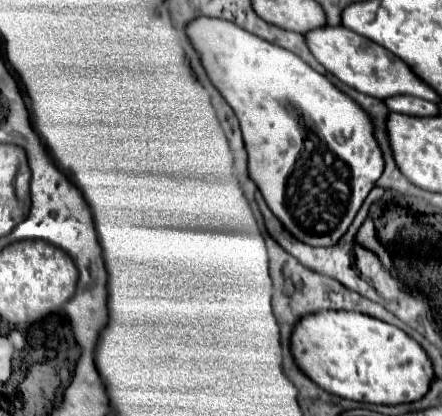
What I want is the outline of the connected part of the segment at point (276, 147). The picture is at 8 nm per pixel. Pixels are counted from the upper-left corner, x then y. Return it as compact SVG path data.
M195 19L189 23L189 39L193 39L211 83L239 119L249 155L249 177L263 193L269 209L289 233L307 245L331 247L337 243L385 167L369 113L291 51L257 39L245 29L225 23L225 19Z

